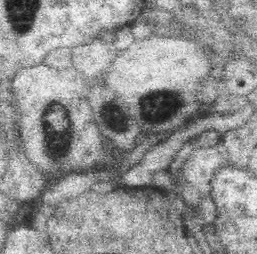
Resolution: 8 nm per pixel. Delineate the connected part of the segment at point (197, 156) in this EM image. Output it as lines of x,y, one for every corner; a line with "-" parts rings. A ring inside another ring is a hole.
223,140
211,146
193,147
182,169
182,178
186,184
205,192
211,190
211,182
221,168
229,166
229,152

